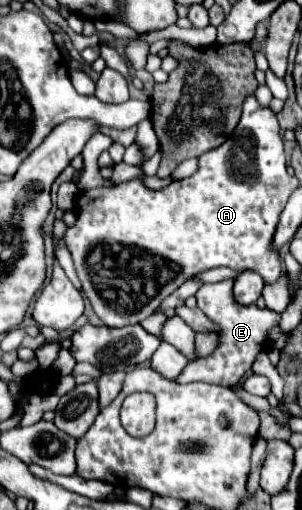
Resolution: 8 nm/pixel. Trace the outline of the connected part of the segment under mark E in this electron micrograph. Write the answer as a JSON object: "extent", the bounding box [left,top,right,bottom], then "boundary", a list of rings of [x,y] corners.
{"extent":[178,279,280,386],"boundary":[[[224,279],[220,283],[210,283],[202,285],[196,293],[198,299],[198,309],[220,327],[218,331],[218,347],[214,349],[212,355],[198,359],[190,363],[178,377],[180,383],[192,383],[192,381],[206,381],[206,383],[222,386],[233,386],[252,369],[252,363],[256,361],[258,353],[266,349],[268,343],[268,333],[272,327],[280,323],[280,313],[264,307],[260,309],[258,305],[240,305],[234,299],[233,293],[234,279]]]}

